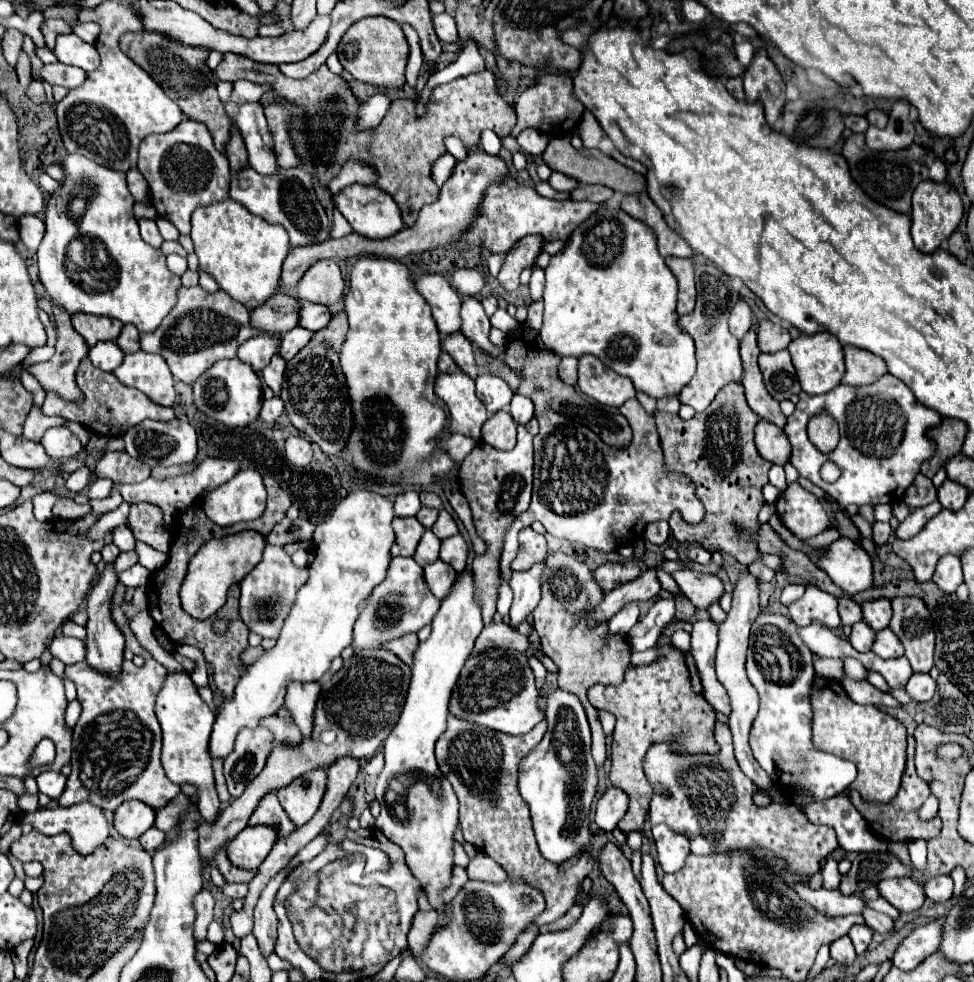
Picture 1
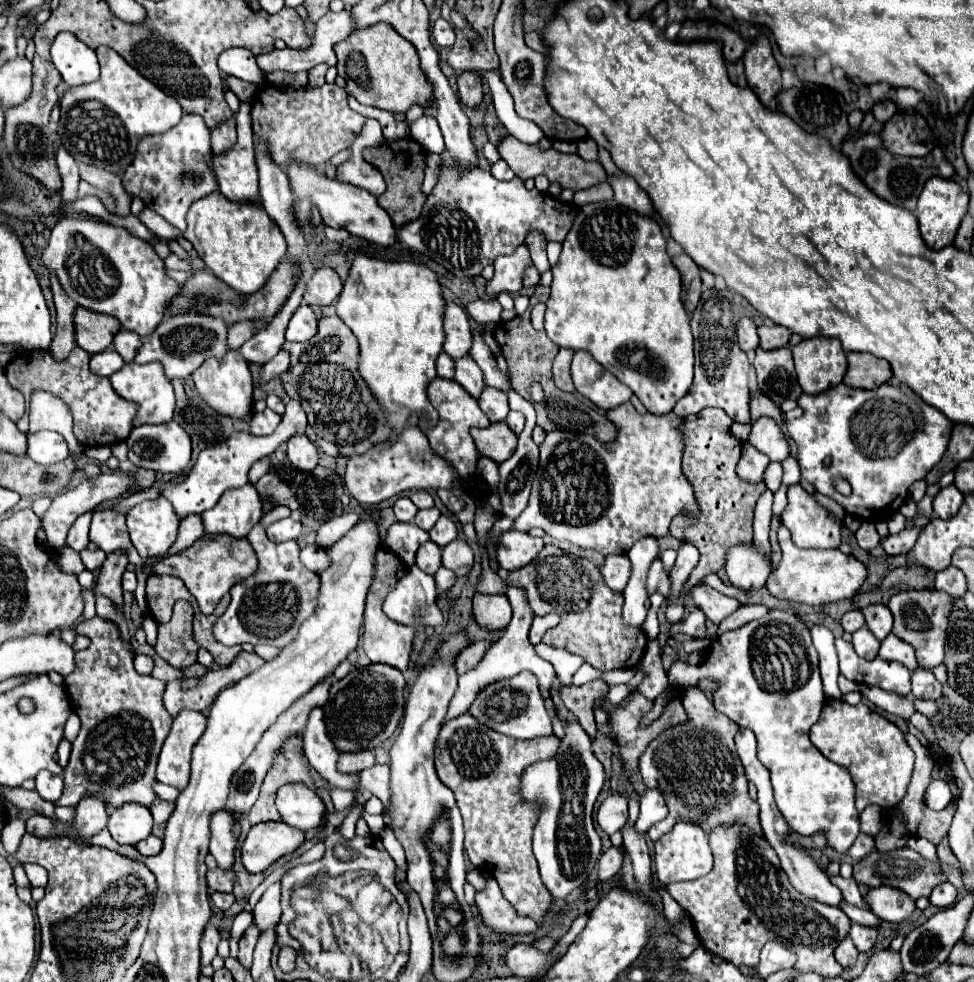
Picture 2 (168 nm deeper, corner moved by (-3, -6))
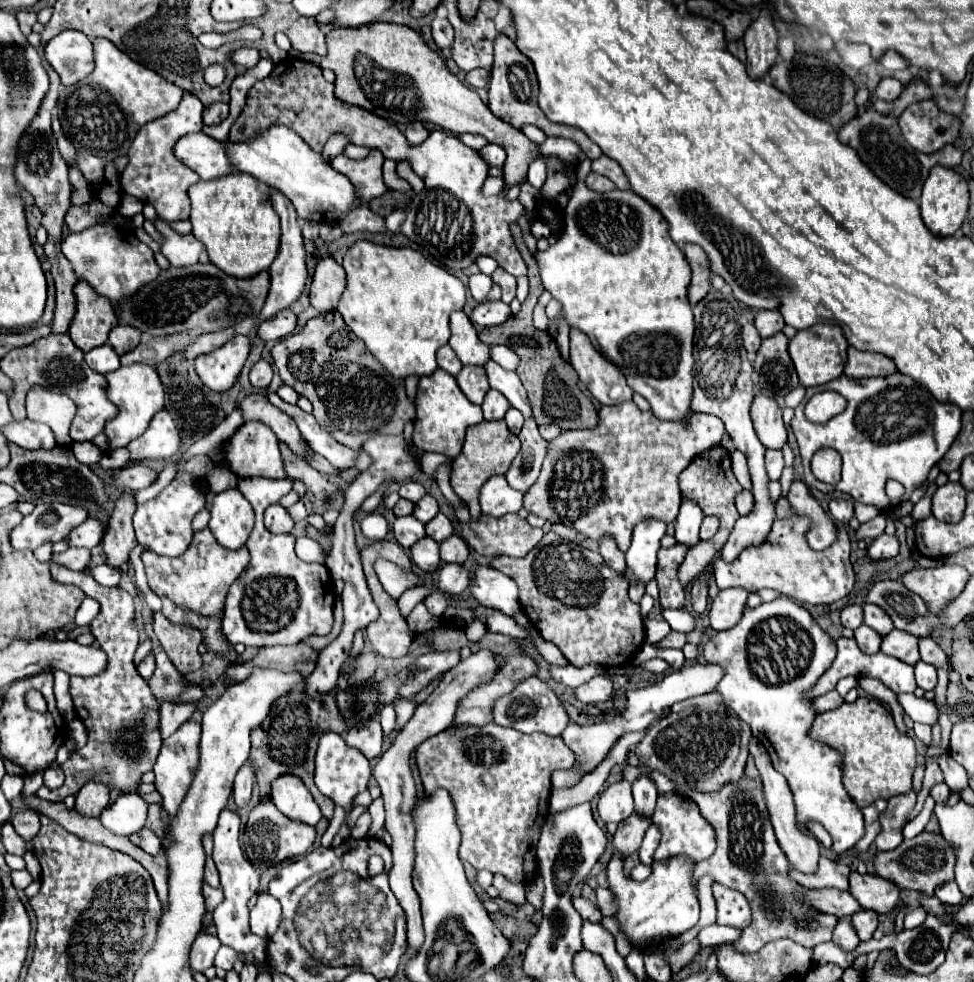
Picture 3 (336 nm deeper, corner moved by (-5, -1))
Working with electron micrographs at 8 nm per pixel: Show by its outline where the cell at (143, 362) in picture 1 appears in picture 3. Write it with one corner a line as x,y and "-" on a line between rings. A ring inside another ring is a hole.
132,363
126,367
120,367
112,373
106,373
106,381
108,381
108,399
120,409
118,417
114,421
110,421
104,429
104,433
108,435
110,447
126,447
132,439
140,437
146,431
146,425
150,423
150,419
164,409
164,385
158,377
158,371
150,365
142,365
142,363

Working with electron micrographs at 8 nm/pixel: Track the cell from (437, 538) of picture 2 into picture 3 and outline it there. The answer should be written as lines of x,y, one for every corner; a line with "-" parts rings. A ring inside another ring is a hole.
438,513
430,523
426,523
426,535
440,543
440,541
448,539
450,535
454,535
454,525
444,513

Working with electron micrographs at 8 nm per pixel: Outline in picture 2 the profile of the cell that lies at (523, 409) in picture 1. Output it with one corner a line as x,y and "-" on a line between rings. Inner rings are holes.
510,412
508,418
506,418
506,424
512,428
514,434
520,434
522,428
524,428
524,414
520,414
520,412

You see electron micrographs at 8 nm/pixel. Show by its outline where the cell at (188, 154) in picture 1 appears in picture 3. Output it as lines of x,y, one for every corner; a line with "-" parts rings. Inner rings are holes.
184,95
182,103
178,105
178,109
174,113
168,113
166,117
160,117
158,121
146,123
138,131
136,139
132,141
130,151
128,151
128,159
130,161
128,161
126,169
120,175
122,191
126,195
134,195
142,203
154,205
158,217
162,221
166,221
166,223
184,221
184,219
190,217
188,187
194,185
194,183
198,183
200,177
198,177
196,171
192,171
190,167
182,165
182,161
176,159
174,145
184,135
202,131
202,127
204,127
202,113
204,113
204,105
198,101
198,97

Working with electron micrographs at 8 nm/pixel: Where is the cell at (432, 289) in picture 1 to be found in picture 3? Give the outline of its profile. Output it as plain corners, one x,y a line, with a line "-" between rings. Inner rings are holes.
454,311
450,315
450,347
462,361
462,365
484,365
490,357
490,347
478,339
474,325
464,311

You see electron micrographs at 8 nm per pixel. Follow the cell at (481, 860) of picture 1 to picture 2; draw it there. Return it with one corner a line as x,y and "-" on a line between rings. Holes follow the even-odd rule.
488,878
486,888
476,894
476,906
480,908
480,914
488,928
502,934
522,934
522,932
534,932
538,926
532,922
532,918
524,918
516,914
514,906
502,896
498,882
494,878

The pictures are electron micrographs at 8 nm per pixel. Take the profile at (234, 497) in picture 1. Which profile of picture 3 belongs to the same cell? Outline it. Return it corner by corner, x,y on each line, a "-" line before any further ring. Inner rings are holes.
226,489
214,495
208,529
222,547
238,549
246,543
254,527
254,509
238,489

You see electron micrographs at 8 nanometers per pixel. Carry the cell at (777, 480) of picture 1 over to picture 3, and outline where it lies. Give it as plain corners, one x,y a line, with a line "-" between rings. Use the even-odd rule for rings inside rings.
766,451
766,471
770,481
778,481
784,469
784,459
782,459
782,451

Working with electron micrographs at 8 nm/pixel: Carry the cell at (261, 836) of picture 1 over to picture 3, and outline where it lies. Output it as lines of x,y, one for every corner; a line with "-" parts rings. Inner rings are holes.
270,799
258,803
252,813
250,813
250,819
246,823
246,829
244,829
244,849
246,849
246,855
248,859
258,865
258,867
272,867
284,859
290,859
290,857
298,857
298,855
304,855
312,843
314,843
314,827
312,825
306,825
306,823
298,823
298,821
292,821
288,817
284,817

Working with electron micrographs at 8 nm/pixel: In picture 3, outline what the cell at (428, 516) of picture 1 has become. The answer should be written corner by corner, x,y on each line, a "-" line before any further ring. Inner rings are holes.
430,495
422,497
422,499
416,503
416,507
414,507
414,517
416,517
418,521
422,521
422,523
428,523
428,521
434,519
436,515
438,515
438,503
436,503
436,499
430,497

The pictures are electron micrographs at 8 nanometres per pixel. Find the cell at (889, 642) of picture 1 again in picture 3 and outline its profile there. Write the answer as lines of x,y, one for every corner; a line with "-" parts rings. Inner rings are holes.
892,629
884,639
882,639
882,651
890,657
896,657
908,665
916,665
920,661
918,653
918,639
906,631

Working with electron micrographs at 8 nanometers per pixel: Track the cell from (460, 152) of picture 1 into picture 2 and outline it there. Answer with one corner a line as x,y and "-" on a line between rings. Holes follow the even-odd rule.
424,114
424,118
410,124
410,136
418,144
422,144
422,148
428,152
436,152
436,154
444,152
444,138
440,134
440,128
436,126
436,120
426,114

